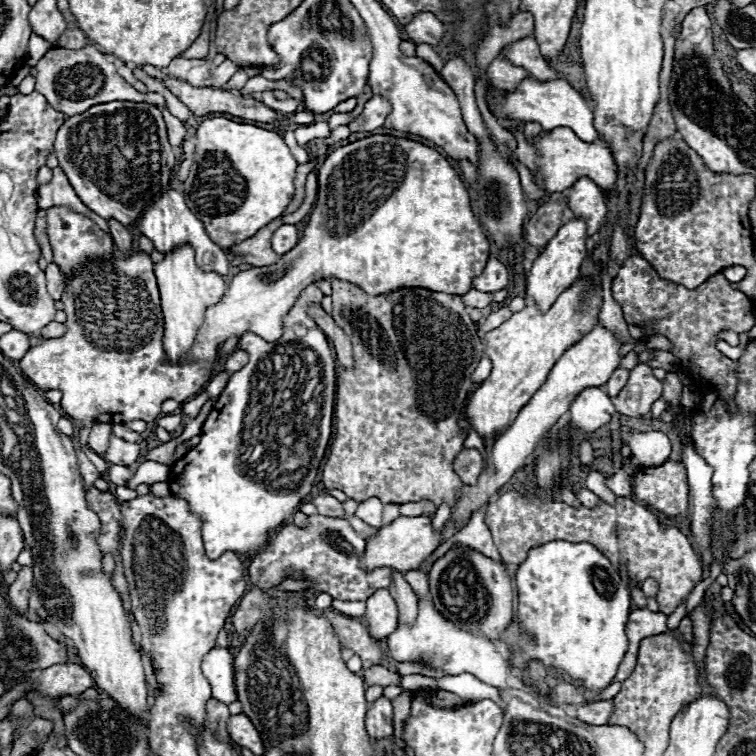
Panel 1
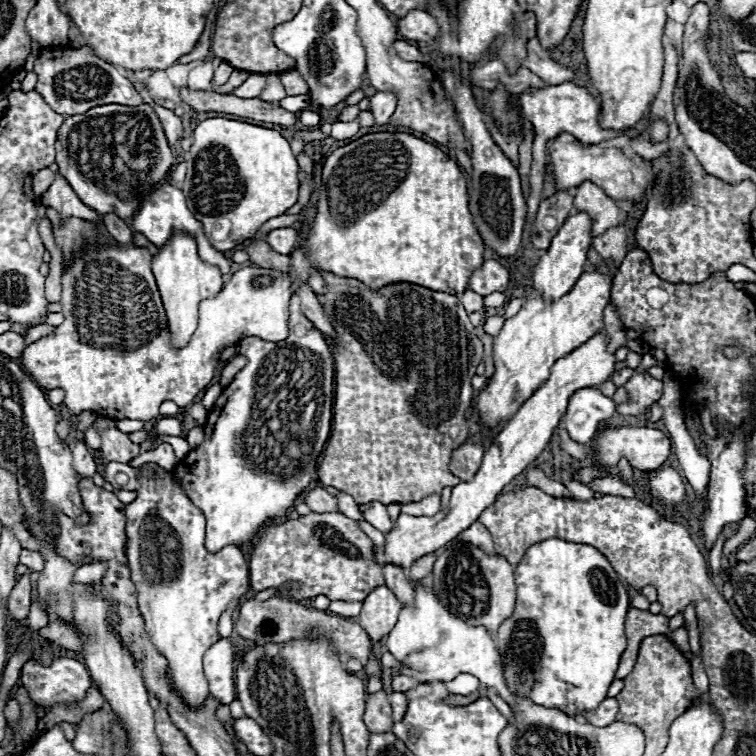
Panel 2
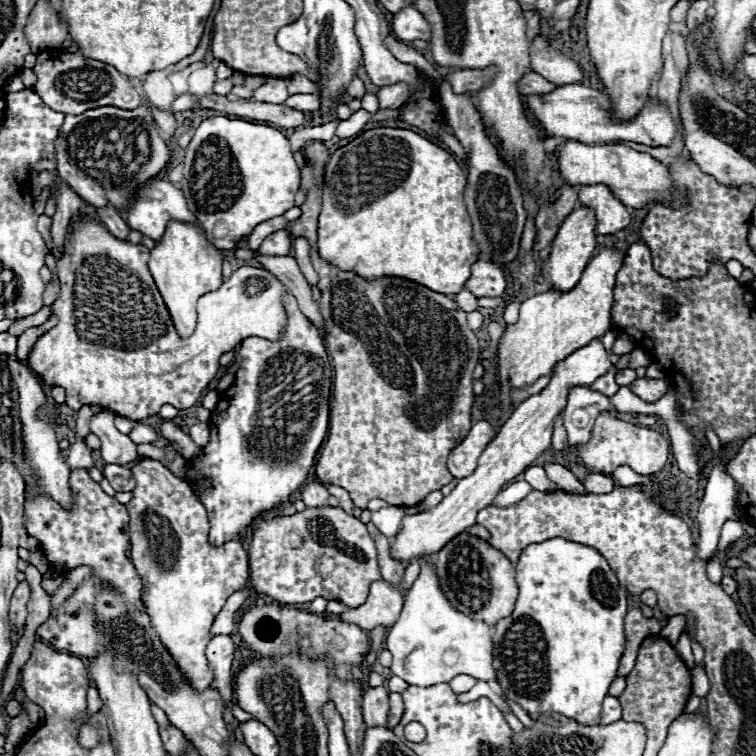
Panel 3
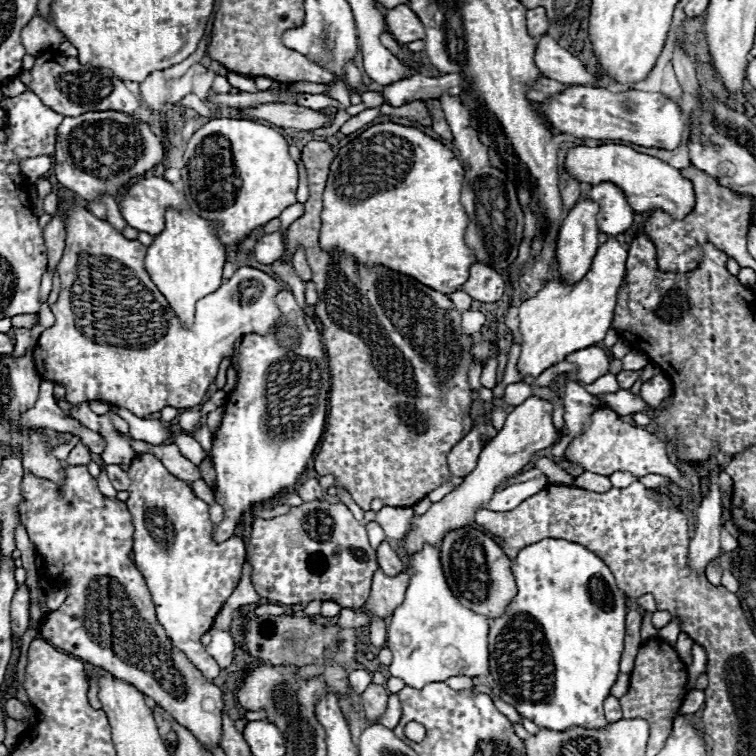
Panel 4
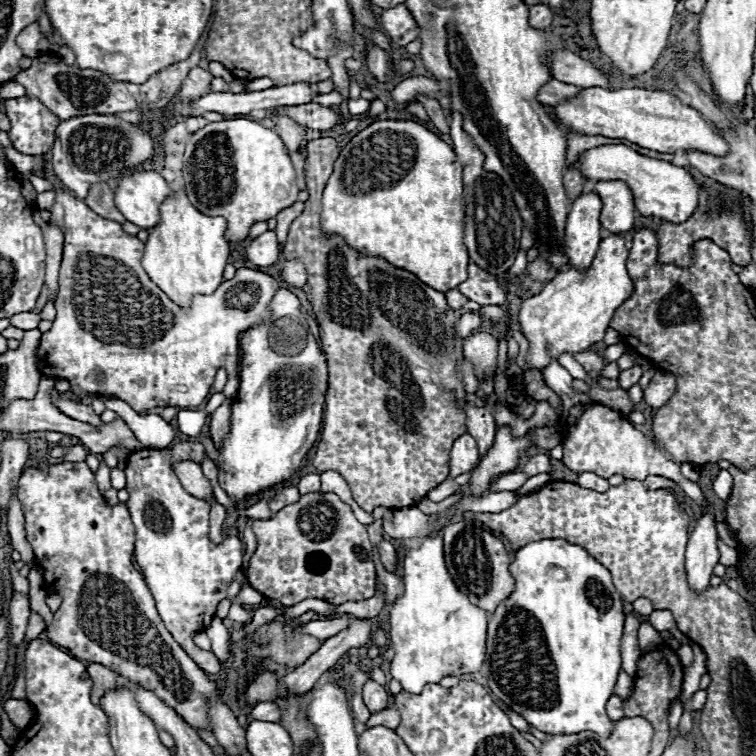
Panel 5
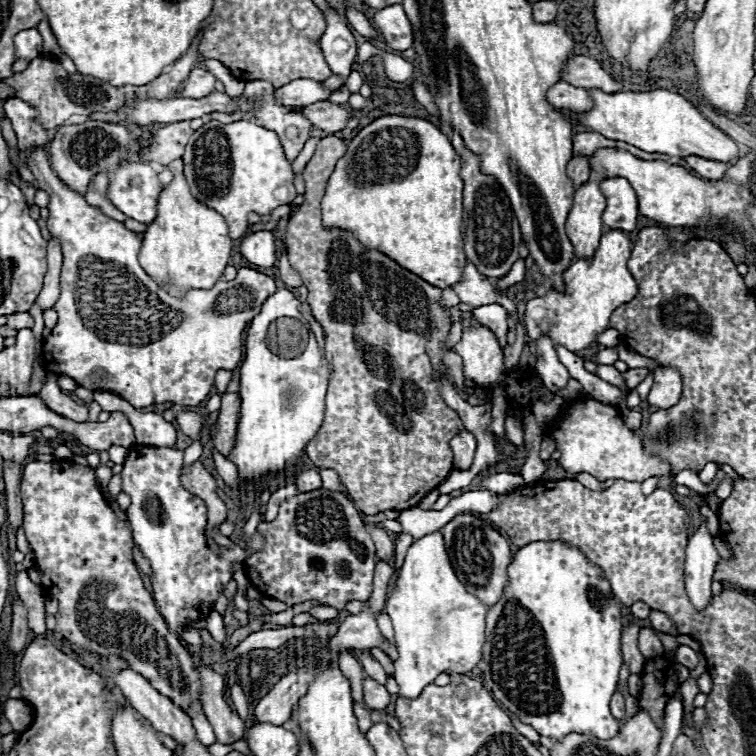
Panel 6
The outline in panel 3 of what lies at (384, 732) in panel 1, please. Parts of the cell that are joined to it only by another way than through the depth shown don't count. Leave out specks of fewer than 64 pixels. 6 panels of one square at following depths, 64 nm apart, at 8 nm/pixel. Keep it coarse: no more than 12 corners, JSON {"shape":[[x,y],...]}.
{"shape":[[364,690],[362,710],[368,726],[384,726],[388,716],[388,690]]}

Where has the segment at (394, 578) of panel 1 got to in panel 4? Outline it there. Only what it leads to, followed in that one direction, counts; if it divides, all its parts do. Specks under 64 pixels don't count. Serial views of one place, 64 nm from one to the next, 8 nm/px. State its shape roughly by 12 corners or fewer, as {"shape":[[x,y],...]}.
{"shape":[[386,540],[378,546],[378,564],[388,576],[404,570]]}

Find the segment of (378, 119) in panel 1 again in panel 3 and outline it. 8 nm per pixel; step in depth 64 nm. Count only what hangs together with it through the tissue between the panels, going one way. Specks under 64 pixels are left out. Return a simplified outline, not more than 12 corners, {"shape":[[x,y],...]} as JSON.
{"shape":[[398,82],[378,92],[380,108],[400,108],[412,86]]}

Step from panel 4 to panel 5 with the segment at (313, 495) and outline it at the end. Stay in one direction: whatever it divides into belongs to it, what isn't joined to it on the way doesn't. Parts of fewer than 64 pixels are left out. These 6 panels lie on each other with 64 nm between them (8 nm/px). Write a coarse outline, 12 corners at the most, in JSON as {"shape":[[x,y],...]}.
{"shape":[[306,474],[298,484],[300,494],[320,492],[320,476]]}

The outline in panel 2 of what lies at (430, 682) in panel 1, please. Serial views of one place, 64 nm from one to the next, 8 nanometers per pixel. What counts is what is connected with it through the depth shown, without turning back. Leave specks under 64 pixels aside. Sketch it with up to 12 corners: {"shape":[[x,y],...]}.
{"shape":[[394,676],[394,692],[406,692],[418,682],[408,676]]}

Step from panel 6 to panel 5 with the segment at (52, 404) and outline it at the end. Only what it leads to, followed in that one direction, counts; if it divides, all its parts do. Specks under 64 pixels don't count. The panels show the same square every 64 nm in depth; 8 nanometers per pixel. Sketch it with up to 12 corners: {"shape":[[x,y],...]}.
{"shape":[[52,388],[50,398],[72,420],[102,424],[92,406],[78,404]]}

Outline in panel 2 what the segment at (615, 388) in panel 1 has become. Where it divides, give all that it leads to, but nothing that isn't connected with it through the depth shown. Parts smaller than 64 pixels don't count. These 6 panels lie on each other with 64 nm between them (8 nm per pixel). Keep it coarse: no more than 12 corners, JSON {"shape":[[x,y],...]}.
{"shape":[[622,368],[610,376],[616,388],[632,378],[632,368]]}

